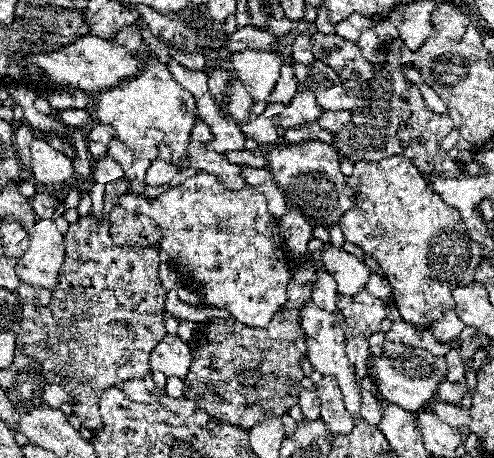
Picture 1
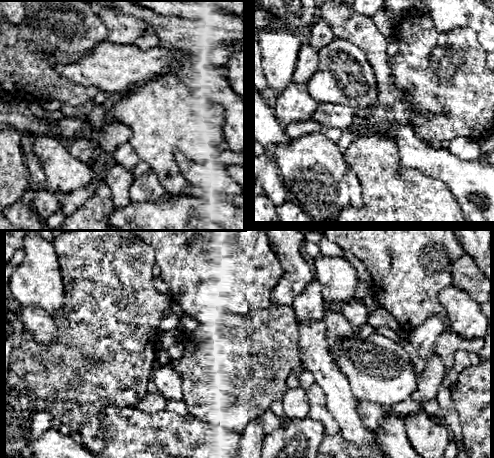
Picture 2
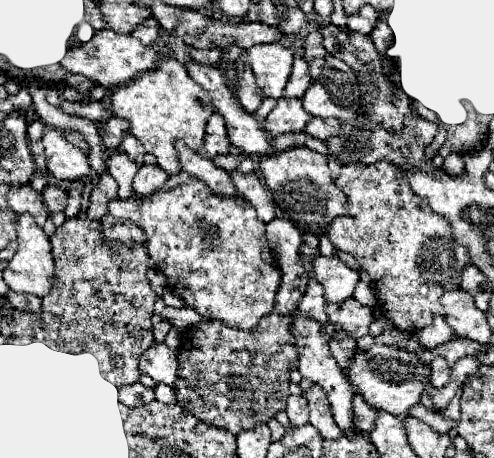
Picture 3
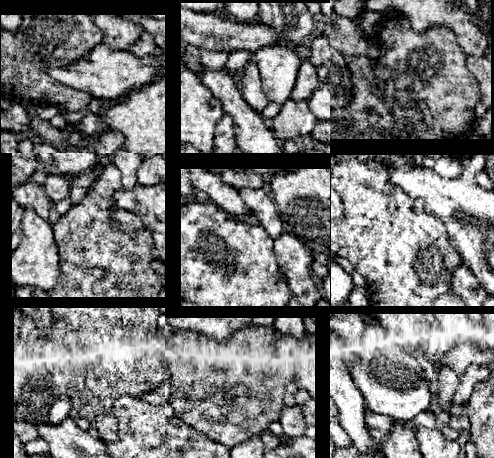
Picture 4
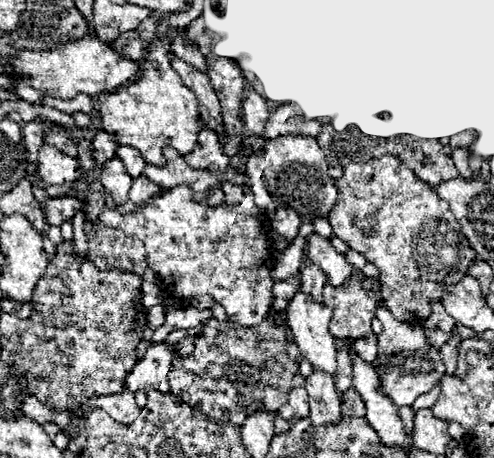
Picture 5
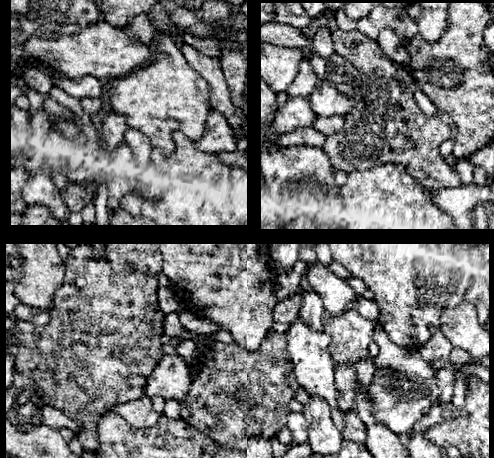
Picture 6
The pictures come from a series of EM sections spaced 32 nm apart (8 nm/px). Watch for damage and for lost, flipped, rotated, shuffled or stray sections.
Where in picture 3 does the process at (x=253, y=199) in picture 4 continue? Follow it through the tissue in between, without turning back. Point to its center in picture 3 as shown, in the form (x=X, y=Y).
(x=249, y=185)

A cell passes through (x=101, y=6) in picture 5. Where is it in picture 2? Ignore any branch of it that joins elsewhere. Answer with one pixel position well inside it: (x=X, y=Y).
(x=122, y=29)

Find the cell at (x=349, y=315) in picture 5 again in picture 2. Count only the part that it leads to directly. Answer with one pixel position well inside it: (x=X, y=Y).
(x=355, y=312)

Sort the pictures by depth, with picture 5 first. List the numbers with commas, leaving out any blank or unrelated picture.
5, 6, 1, 3, 4, 2

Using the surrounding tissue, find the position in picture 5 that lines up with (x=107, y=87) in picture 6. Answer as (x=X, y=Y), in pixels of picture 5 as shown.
(x=99, y=102)

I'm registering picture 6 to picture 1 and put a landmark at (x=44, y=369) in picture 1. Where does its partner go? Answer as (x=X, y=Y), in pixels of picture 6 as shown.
(x=43, y=392)

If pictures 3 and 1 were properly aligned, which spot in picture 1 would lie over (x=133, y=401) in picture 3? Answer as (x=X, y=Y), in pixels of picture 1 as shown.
(x=146, y=395)

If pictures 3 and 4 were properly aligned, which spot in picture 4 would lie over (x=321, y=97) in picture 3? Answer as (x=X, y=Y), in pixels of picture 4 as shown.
(x=328, y=99)

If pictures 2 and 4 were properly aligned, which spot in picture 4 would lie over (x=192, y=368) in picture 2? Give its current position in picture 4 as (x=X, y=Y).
(x=180, y=367)

